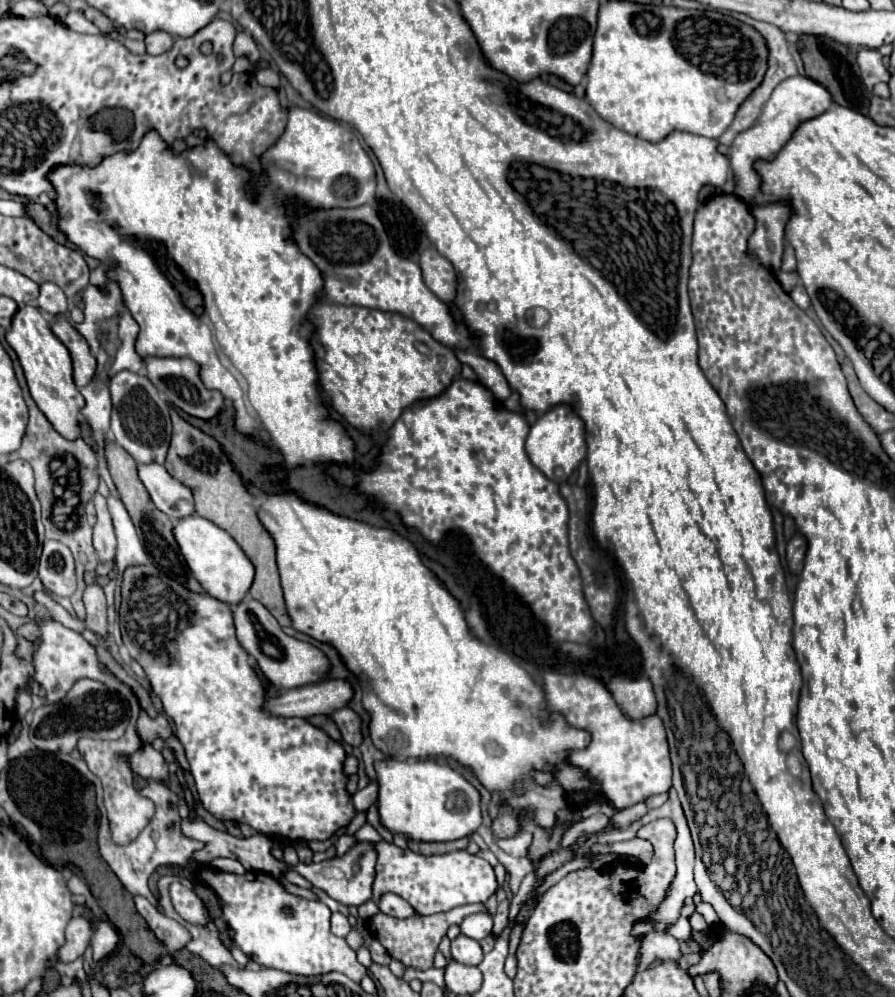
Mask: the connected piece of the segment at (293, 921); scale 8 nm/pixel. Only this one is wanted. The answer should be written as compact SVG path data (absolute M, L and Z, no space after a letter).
M204 866L198 872L198 878L218 896L222 920L234 932L234 944L260 966L302 976L318 976L336 970L352 980L362 980L368 974L346 940L330 932L330 910L326 904L304 900L286 892L284 886L270 874L254 872L238 876Z

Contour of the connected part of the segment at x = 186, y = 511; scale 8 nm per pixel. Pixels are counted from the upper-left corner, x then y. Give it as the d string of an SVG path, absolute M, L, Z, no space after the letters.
M138 464L138 478L146 486L152 502L172 520L194 514L190 490L174 480L162 464Z

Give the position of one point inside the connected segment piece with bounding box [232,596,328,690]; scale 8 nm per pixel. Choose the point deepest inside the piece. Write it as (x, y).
(288, 663)

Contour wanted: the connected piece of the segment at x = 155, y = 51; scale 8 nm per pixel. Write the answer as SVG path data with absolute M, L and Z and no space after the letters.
M152 32L146 36L146 50L152 56L168 52L172 48L172 44L174 44L174 38L166 32Z

